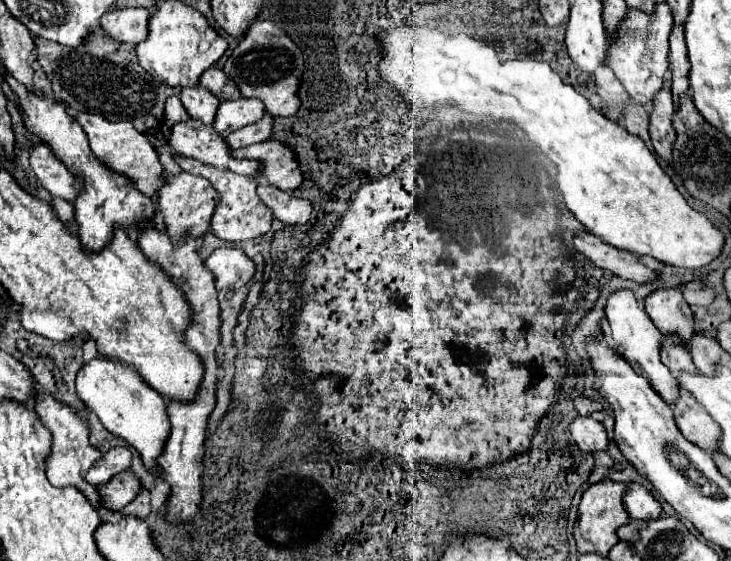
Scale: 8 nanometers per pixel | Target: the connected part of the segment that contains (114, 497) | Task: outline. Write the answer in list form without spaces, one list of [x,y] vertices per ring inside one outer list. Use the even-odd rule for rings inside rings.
[[[123,471],[111,479],[111,483],[103,483],[97,487],[99,493],[99,507],[109,511],[121,511],[131,499],[135,499],[135,493],[139,493],[141,485],[135,479],[131,471]]]

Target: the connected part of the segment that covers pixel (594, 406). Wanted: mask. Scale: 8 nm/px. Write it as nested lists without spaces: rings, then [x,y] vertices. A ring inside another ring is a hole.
[[[579,397],[579,399],[575,401],[575,407],[577,407],[579,415],[591,415],[591,413],[603,409],[603,405],[601,405],[599,401],[591,401],[591,399],[587,399],[587,397]]]

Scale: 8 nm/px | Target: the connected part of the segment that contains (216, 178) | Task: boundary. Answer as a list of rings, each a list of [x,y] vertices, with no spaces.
[[[177,155],[179,165],[183,167],[183,171],[193,173],[193,175],[203,175],[207,177],[213,187],[221,193],[221,203],[215,209],[215,215],[211,219],[211,233],[223,241],[245,241],[245,239],[253,239],[259,235],[265,235],[271,229],[271,221],[273,221],[273,211],[261,203],[261,199],[257,197],[257,179],[253,177],[245,177],[245,175],[237,175],[237,173],[227,173],[221,171],[213,165],[205,165],[201,161],[189,159],[189,157],[181,157]]]

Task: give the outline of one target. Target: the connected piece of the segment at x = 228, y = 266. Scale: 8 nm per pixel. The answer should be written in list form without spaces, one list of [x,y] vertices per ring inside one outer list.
[[[237,247],[215,249],[205,261],[207,269],[215,275],[217,289],[243,287],[255,275],[255,263]]]

